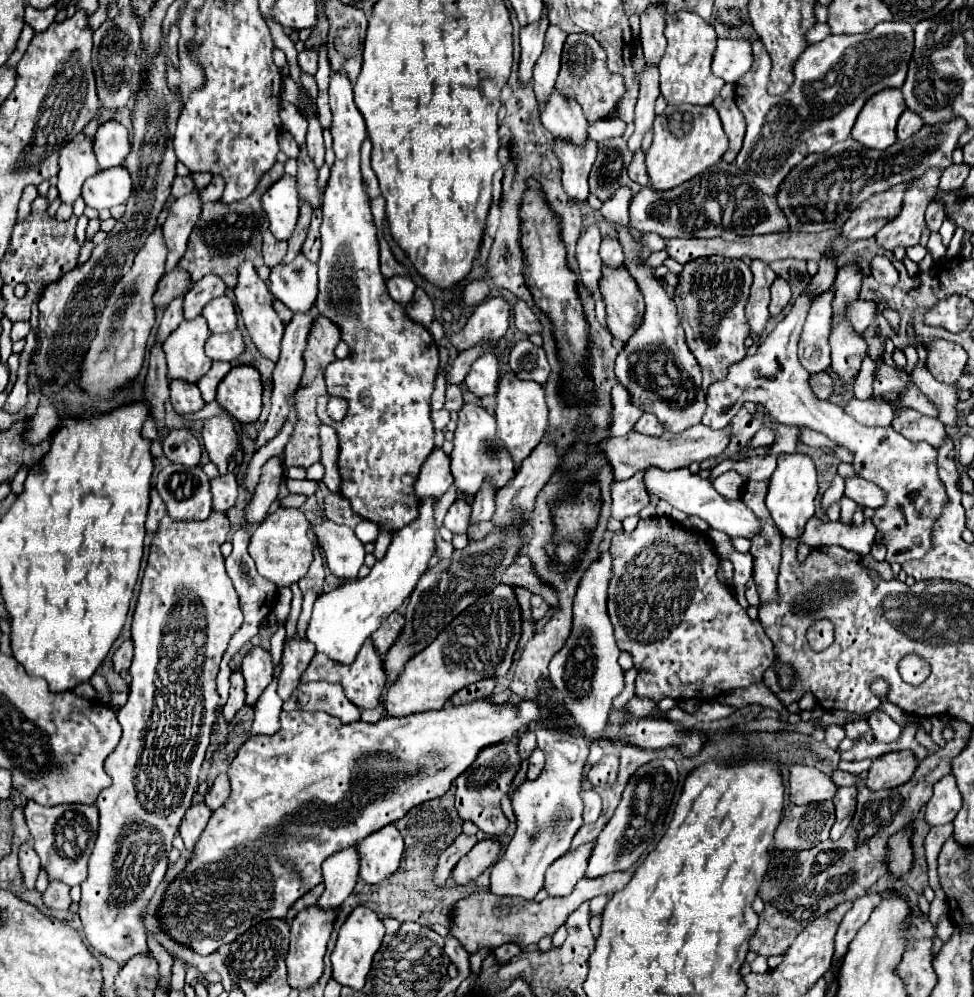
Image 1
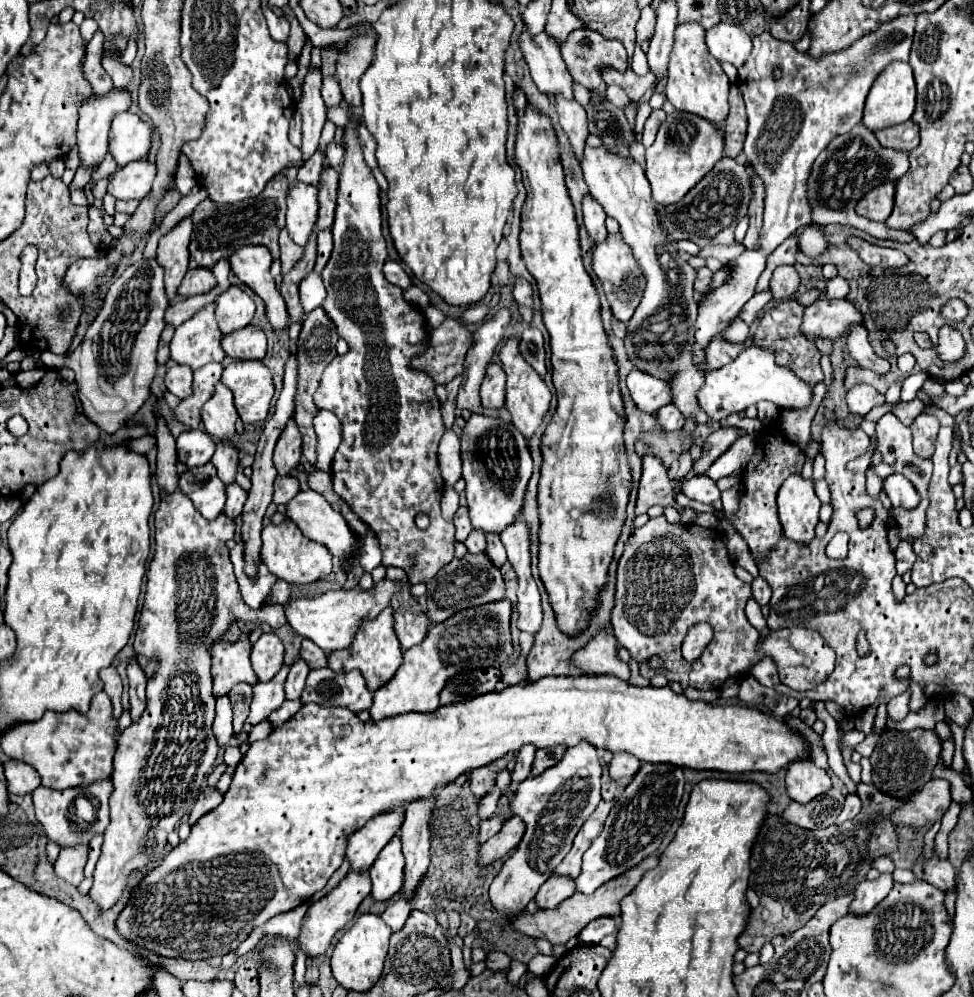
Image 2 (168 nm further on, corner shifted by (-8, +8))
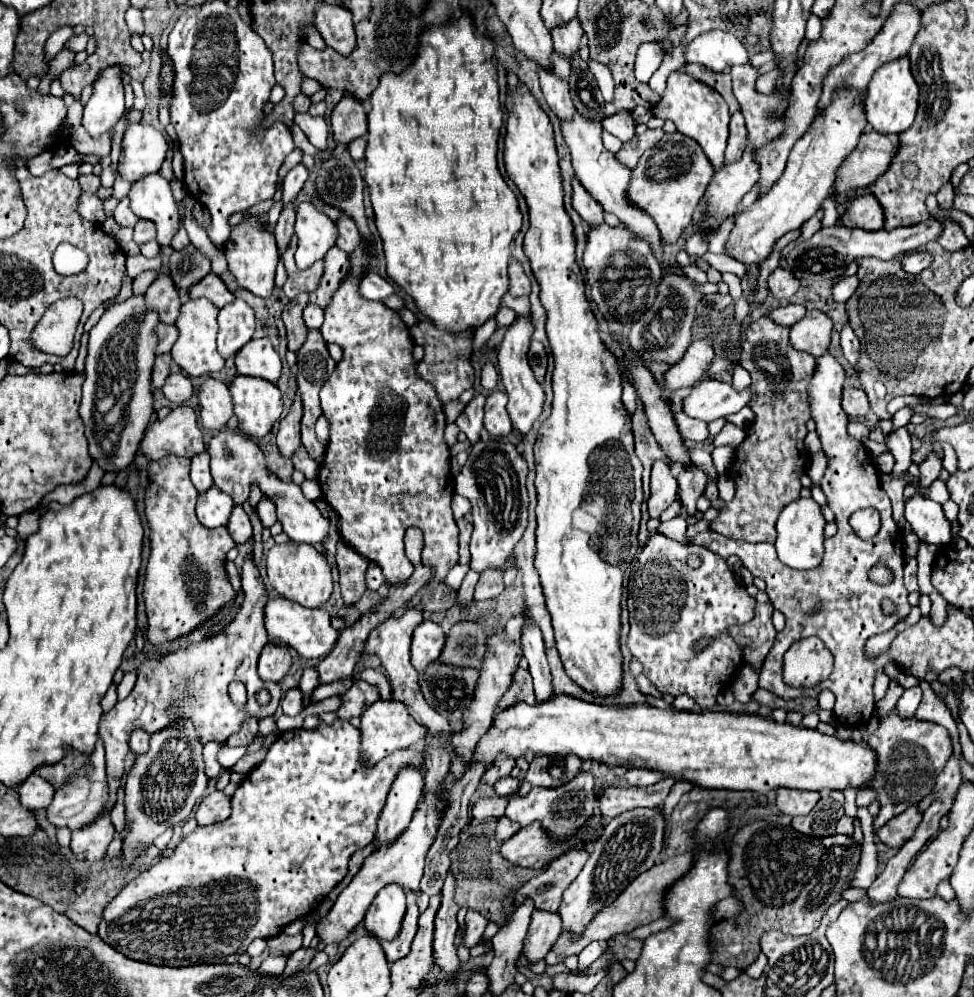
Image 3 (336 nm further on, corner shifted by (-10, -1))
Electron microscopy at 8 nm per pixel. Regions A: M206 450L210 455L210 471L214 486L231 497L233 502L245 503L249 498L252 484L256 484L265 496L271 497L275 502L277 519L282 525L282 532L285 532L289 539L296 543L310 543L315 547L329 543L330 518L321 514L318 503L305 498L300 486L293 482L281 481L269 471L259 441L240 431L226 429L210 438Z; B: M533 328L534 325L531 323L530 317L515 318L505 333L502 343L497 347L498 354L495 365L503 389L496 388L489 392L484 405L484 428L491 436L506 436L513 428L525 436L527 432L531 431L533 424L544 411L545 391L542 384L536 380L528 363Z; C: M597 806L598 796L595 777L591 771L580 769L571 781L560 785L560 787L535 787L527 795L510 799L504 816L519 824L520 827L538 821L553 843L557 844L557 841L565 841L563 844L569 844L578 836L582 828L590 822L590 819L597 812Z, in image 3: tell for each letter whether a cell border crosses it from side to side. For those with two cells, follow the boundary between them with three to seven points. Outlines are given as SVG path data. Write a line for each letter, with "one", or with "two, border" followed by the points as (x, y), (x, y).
A: one
B: two, border (503, 388), (507, 396), (505, 408), (512, 428)
C: one

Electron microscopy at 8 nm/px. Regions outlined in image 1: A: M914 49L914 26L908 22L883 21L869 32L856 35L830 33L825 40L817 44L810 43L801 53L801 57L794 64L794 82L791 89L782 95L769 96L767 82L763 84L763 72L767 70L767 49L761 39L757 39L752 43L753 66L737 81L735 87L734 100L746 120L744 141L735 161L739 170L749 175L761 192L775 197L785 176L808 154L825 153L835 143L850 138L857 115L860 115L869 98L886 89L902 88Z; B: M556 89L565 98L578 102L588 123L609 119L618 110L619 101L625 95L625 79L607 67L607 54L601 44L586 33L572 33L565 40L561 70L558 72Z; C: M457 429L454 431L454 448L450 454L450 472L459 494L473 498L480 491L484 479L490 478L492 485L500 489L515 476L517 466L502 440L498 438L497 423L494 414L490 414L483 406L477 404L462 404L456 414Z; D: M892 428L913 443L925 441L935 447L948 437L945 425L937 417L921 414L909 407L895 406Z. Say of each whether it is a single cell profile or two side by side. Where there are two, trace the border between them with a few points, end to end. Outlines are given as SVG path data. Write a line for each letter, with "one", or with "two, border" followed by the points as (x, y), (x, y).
A: one
B: one
C: one
D: one

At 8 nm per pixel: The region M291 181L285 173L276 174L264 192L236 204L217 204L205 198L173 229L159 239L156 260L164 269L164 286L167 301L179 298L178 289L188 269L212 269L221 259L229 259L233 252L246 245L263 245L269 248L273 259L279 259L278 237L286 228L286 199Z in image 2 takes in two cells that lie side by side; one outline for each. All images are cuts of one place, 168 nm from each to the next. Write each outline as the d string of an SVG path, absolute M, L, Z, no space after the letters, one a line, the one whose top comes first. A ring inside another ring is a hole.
M285 173L276 174L264 192L254 198L236 204L217 204L205 198L190 214L193 225L190 244L190 263L188 269L197 267L212 269L221 259L229 259L233 252L246 245L263 245L269 248L273 259L279 259L278 237L286 228L286 199L291 181Z
M185 217L173 229L159 239L156 260L164 269L164 286L167 301L179 298L178 289L188 272L190 244L193 225L190 217Z

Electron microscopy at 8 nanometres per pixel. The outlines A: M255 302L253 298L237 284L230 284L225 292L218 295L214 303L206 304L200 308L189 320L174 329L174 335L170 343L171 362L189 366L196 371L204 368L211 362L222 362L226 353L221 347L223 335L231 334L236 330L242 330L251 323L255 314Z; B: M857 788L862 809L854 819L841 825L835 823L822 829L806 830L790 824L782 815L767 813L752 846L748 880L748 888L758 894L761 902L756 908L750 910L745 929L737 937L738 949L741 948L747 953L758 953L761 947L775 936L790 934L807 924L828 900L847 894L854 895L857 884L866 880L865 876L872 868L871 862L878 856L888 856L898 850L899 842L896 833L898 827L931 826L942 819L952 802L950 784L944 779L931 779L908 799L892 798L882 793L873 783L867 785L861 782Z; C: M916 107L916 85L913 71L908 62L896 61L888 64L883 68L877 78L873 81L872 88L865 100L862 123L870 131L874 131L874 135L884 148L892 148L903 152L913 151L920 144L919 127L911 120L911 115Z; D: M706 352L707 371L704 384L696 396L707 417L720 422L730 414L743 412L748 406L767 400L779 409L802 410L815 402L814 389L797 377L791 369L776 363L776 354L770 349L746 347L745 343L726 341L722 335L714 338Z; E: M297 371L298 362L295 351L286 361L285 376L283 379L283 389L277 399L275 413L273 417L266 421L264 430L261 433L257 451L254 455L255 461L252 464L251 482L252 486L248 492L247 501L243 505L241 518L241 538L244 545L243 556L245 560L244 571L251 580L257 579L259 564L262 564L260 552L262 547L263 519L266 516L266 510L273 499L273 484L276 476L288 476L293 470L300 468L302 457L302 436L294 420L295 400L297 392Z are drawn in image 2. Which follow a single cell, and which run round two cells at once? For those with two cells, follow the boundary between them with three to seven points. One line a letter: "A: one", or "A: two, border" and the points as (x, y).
A: two, border (215, 302), (214, 313), (218, 329), (224, 334)
B: two, border (906, 799), (888, 816), (897, 827)
C: two, border (910, 119), (892, 126), (874, 131)
D: two, border (746, 348), (723, 367), (707, 371)
E: two, border (293, 417), (286, 422), (280, 431), (273, 448), (272, 462), (278, 474)

